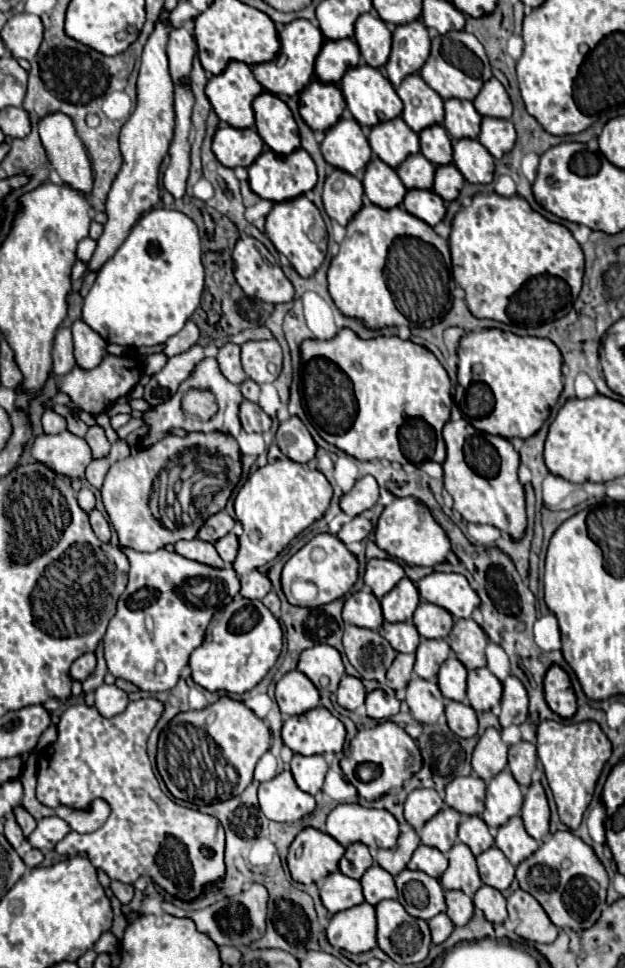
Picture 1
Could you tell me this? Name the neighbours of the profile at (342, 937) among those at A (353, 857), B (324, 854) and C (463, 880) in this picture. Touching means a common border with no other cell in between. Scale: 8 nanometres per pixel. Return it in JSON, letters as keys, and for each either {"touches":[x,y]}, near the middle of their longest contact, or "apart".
{"A":"apart","B":"apart","C":"apart"}

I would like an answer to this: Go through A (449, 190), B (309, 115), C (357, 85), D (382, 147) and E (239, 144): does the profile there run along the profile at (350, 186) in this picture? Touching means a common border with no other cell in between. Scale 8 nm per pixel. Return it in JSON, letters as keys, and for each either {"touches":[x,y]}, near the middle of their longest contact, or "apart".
{"A":"apart","B":"apart","C":"apart","D":"apart","E":"apart"}

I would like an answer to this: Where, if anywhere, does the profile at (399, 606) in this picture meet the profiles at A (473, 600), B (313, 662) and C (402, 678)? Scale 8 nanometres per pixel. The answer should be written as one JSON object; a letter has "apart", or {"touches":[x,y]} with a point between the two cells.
{"A":{"touches":[418,591]},"B":"apart","C":"apart"}

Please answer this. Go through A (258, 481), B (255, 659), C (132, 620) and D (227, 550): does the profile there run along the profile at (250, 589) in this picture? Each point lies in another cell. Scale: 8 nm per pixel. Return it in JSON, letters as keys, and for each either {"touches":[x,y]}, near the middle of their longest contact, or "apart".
{"A":{"touches":[248,572]},"B":{"touches":[249,598]},"C":{"touches":[240,584]},"D":"apart"}

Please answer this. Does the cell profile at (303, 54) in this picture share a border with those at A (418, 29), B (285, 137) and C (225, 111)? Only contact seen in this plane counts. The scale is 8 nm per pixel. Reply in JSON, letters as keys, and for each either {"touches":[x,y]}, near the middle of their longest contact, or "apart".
{"A":"apart","B":{"touches":[273,93]},"C":{"touches":[256,78]}}

